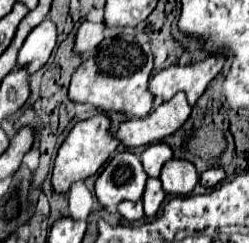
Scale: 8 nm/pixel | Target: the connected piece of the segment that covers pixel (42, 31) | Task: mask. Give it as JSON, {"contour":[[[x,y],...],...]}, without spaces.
{"contour":[[[45,18],[39,26],[35,26],[29,32],[25,44],[21,46],[17,68],[27,66],[33,72],[39,70],[47,62],[47,58],[51,56],[55,42],[57,42],[57,26],[53,20]]]}

